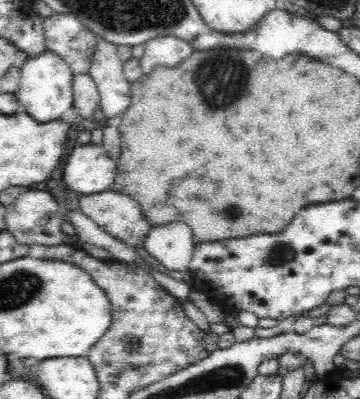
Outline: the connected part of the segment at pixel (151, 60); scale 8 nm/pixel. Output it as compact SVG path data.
M174 35L150 39L146 41L145 53L140 59L142 73L148 75L157 67L177 68L194 51L189 43Z

